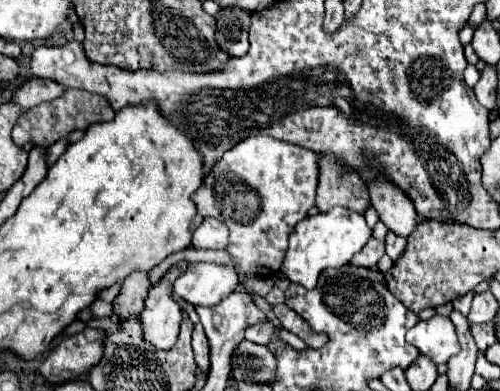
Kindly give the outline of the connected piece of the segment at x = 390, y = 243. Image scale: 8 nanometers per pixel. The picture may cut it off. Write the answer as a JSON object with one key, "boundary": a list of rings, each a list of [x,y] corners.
{"boundary":[[[389,230],[387,238],[385,238],[385,252],[389,254],[391,260],[397,260],[403,254],[403,246],[405,246],[405,238],[397,236],[395,232]]]}

